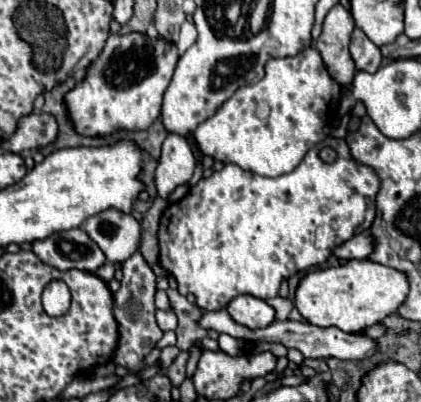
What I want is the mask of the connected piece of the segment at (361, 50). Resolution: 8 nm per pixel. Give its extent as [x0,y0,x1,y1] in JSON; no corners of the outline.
[351,28,383,72]

